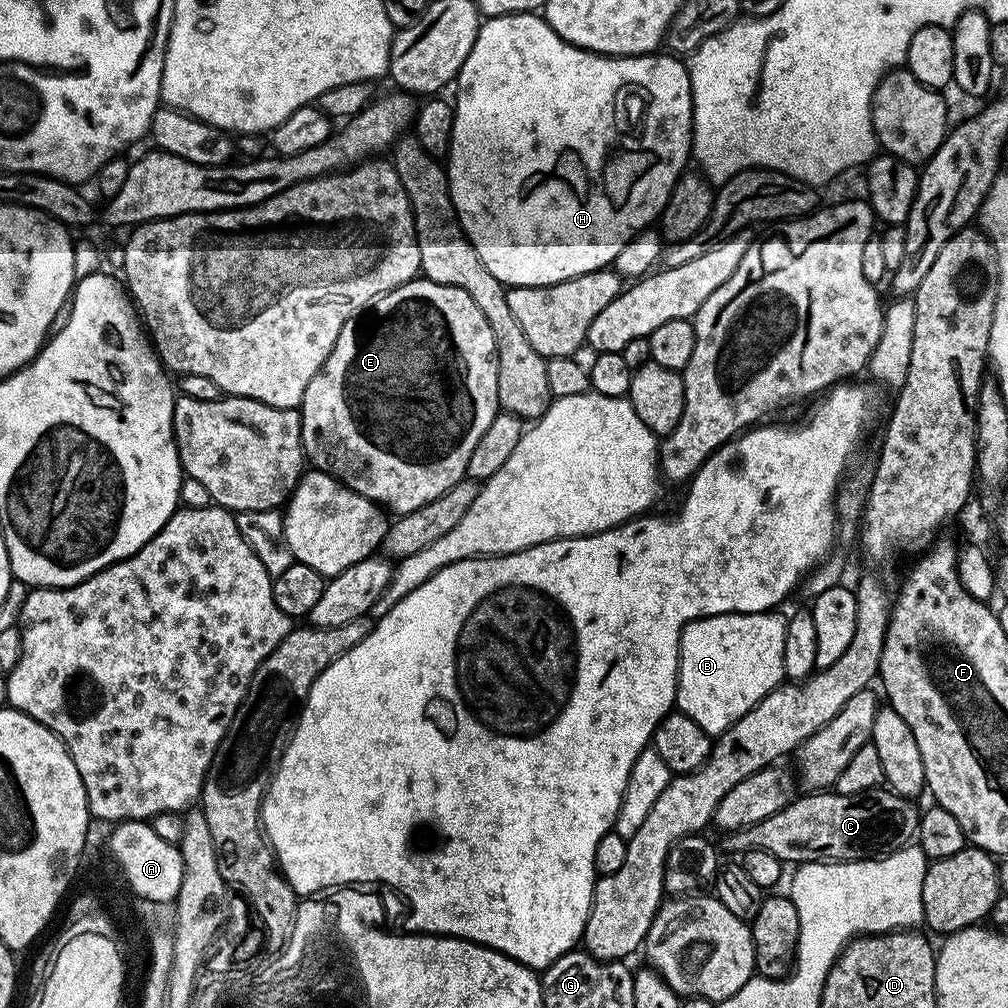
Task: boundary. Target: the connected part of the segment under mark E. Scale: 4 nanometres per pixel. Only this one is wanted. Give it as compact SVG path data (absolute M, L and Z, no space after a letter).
M417 278L382 294L364 312L359 312L346 326L342 326L342 334L338 334L338 342L334 342L334 350L330 350L330 358L314 374L310 386L306 386L304 400L300 403L299 413L302 422L302 446L307 463L317 472L330 474L340 480L350 490L362 494L367 500L375 500L381 508L392 514L403 514L410 510L418 510L418 506L426 506L426 502L434 502L450 486L465 479L470 453L478 446L478 438L486 434L486 426L494 422L500 408L498 402L498 362L496 361L496 343L494 330L490 330L490 322L486 322L482 310L474 303L474 298L466 294L466 290L456 288L452 284L439 284L433 280Z

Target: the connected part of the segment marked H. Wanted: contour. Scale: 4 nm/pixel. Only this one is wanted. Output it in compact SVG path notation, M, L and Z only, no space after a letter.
M531 12L494 16L481 23L474 46L454 81L456 113L452 146L446 157L446 171L456 218L474 250L478 250L478 258L482 258L486 270L490 270L500 284L514 288L550 286L609 267L615 261L618 250L622 250L622 246L626 246L626 242L630 242L636 233L645 231L651 225L648 223L651 220L653 223L664 211L672 187L685 171L684 163L690 160L692 152L692 83L683 59L672 54L660 55L614 57L587 52L585 48L562 39L543 15Z

